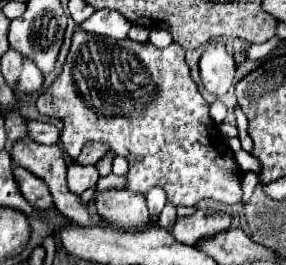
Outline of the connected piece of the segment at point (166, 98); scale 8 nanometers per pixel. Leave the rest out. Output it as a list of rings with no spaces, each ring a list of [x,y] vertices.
[[[77,29],[73,33],[71,51],[55,83],[37,97],[37,109],[41,115],[57,117],[63,123],[61,145],[71,159],[77,159],[81,147],[87,141],[105,141],[117,153],[129,161],[127,189],[147,193],[151,187],[163,187],[167,199],[173,205],[197,205],[203,199],[235,205],[241,201],[241,169],[233,151],[225,147],[225,141],[217,125],[209,117],[209,103],[199,93],[197,83],[189,75],[185,63],[185,51],[181,45],[171,43],[165,49],[131,39],[109,39],[101,35]]]

